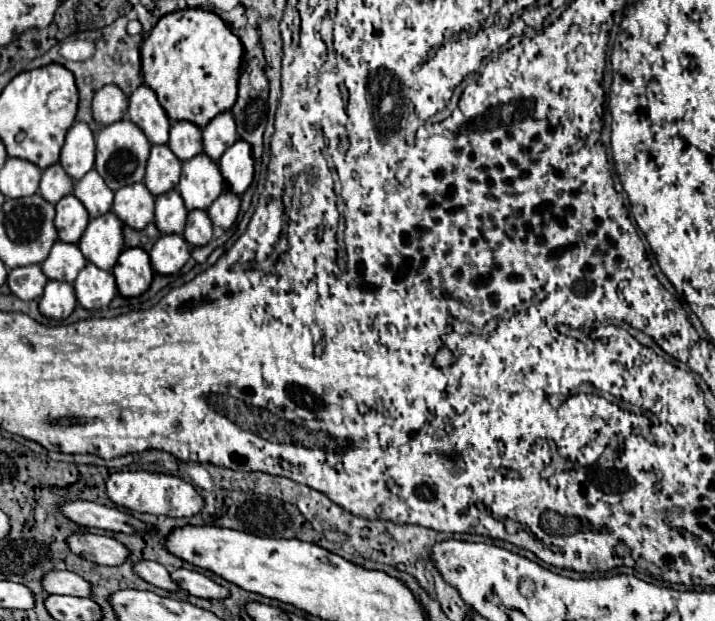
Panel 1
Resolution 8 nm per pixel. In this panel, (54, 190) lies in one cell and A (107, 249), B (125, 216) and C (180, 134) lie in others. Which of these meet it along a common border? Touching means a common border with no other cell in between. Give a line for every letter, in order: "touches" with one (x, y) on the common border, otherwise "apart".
A: apart
B: apart
C: apart

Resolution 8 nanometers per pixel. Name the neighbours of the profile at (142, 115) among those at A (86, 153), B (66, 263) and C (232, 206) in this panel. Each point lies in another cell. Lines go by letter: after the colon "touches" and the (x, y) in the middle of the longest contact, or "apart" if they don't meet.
A: apart
B: apart
C: apart

